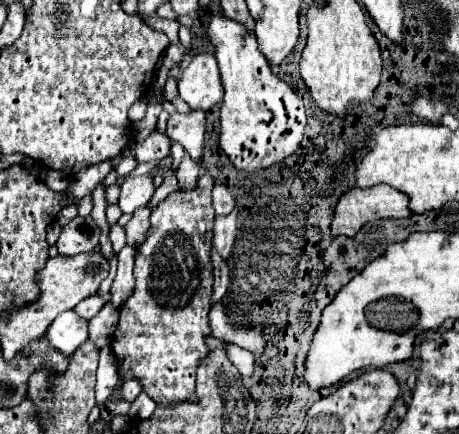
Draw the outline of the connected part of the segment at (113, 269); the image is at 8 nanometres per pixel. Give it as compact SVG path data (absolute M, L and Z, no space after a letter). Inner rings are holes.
M114 253L109 259L110 269L107 278L102 281L97 294L104 298L105 301L111 300L110 289L117 272L117 255Z

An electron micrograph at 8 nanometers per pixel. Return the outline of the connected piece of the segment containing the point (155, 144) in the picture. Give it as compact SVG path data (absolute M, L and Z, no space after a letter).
M154 131L144 141L138 143L136 161L138 163L150 163L150 161L158 161L158 159L166 157L168 153L170 153L170 141L162 133Z

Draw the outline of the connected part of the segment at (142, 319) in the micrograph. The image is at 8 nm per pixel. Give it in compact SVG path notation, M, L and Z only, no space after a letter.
M208 171L190 191L178 189L156 205L146 239L136 247L136 287L120 307L120 321L112 339L118 373L138 379L156 403L196 401L196 367L208 355L204 337L210 335L208 311L212 293L212 187Z

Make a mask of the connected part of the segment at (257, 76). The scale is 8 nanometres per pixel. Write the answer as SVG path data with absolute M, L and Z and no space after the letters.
M218 13L210 17L206 33L214 45L222 87L226 91L220 111L220 147L224 153L244 171L270 167L296 153L306 127L304 101L286 81L272 73L266 57L258 51L256 37L244 25Z

